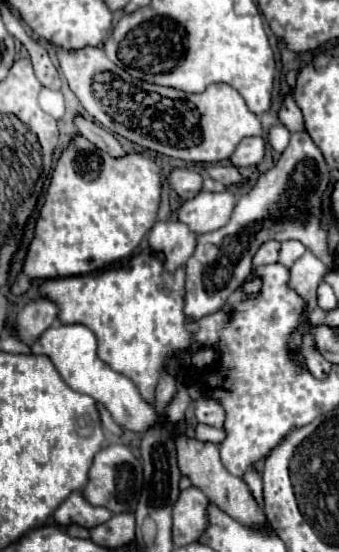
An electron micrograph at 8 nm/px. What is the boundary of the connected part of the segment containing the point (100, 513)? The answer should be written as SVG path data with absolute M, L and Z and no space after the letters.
M79 491L71 493L53 513L53 519L57 525L61 527L69 527L69 525L81 525L81 527L97 527L99 523L105 523L107 519L111 519L111 513L105 507L93 507L89 505L83 495Z

